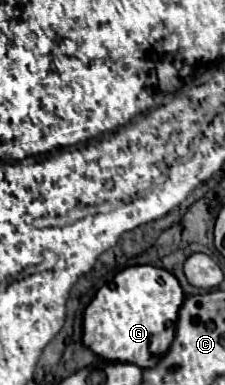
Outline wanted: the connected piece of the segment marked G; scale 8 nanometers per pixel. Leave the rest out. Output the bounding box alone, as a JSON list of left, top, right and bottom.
[83,265,185,369]

